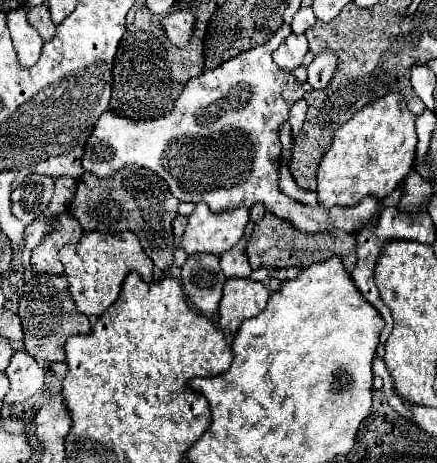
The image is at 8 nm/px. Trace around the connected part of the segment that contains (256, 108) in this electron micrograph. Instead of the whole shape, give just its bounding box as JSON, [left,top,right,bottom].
[82,23,382,233]

